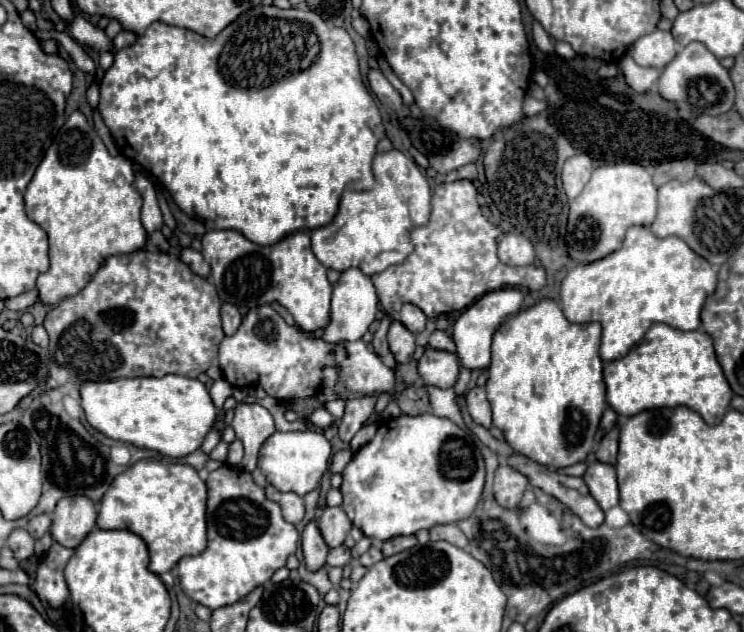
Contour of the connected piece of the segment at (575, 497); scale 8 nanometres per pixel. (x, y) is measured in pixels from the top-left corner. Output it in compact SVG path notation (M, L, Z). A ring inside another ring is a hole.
M511 458L507 462L513 464L517 470L521 470L523 474L527 474L531 478L533 486L541 488L545 494L549 494L549 496L557 498L561 504L565 504L575 516L581 518L581 522L585 526L599 528L603 524L605 512L601 510L597 500L593 500L593 496L589 494L585 482L581 478L547 472L539 464L529 462L525 458Z

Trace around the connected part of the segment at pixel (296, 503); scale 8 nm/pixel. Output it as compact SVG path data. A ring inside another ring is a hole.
M271 484L265 486L265 494L269 500L277 502L283 510L283 518L291 524L299 524L305 516L305 506L303 506L303 498L293 494L293 492L279 492L277 488L273 488Z

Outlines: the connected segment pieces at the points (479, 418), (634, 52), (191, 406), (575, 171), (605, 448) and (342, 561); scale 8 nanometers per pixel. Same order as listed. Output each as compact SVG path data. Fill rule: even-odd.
M471 388L465 396L467 400L467 412L469 416L473 418L473 422L477 426L483 426L485 430L491 430L493 428L493 422L491 422L491 404L485 396L485 388Z
M655 30L655 32L639 38L629 48L629 54L633 56L633 60L639 66L653 66L653 68L661 70L661 68L665 68L665 64L669 64L669 60L673 60L677 50L679 48L677 48L671 32Z
M185 376L163 378L117 378L107 382L81 382L81 408L87 422L107 438L129 442L137 448L157 450L169 458L195 452L211 430L217 410L207 386Z
M577 154L569 158L563 166L563 190L569 200L577 198L593 172L593 160L587 154Z
M613 428L613 430L609 430L609 432L603 436L603 440L601 440L601 444L599 444L597 452L595 452L597 460L607 462L607 464L615 464L617 444L619 444L619 430Z
M337 546L333 550L329 550L329 556L327 556L327 566L345 566L351 562L351 550L345 548L345 546Z

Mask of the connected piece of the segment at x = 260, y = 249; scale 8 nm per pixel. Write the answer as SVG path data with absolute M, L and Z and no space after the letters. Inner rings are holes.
M211 230L203 236L203 258L211 266L211 282L221 298L221 302L229 302L237 308L253 310L259 308L261 304L273 304L279 302L281 306L287 308L287 312L293 316L295 324L307 332L317 332L319 328L325 328L329 324L329 300L331 300L331 284L327 282L327 268L315 258L311 250L311 240L309 234L299 230L277 244L271 246L259 246L249 242L241 232L235 230Z

